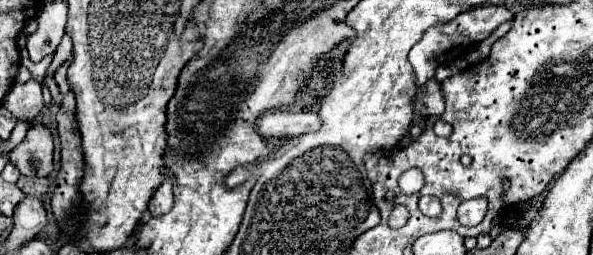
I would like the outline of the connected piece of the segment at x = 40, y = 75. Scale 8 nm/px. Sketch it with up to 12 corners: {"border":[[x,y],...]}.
{"border":[[18,36],[21,65],[31,72],[32,78],[42,83],[54,54],[34,63],[26,55],[26,40]]}

